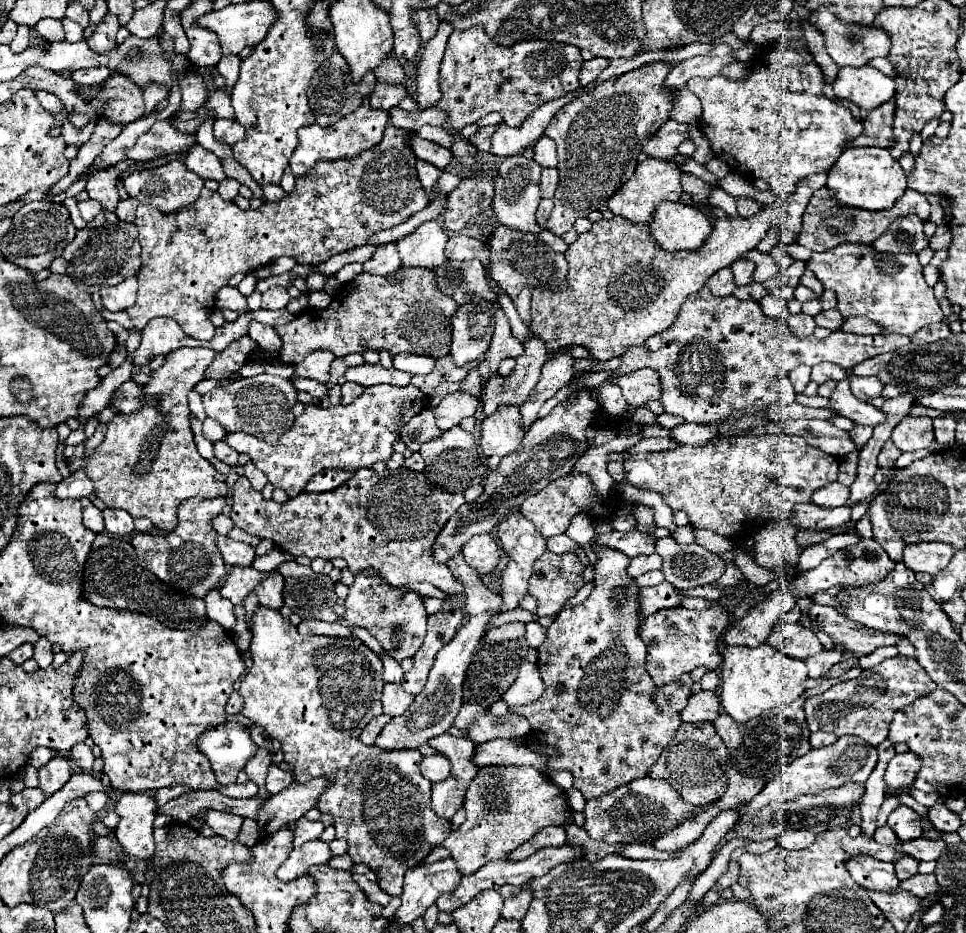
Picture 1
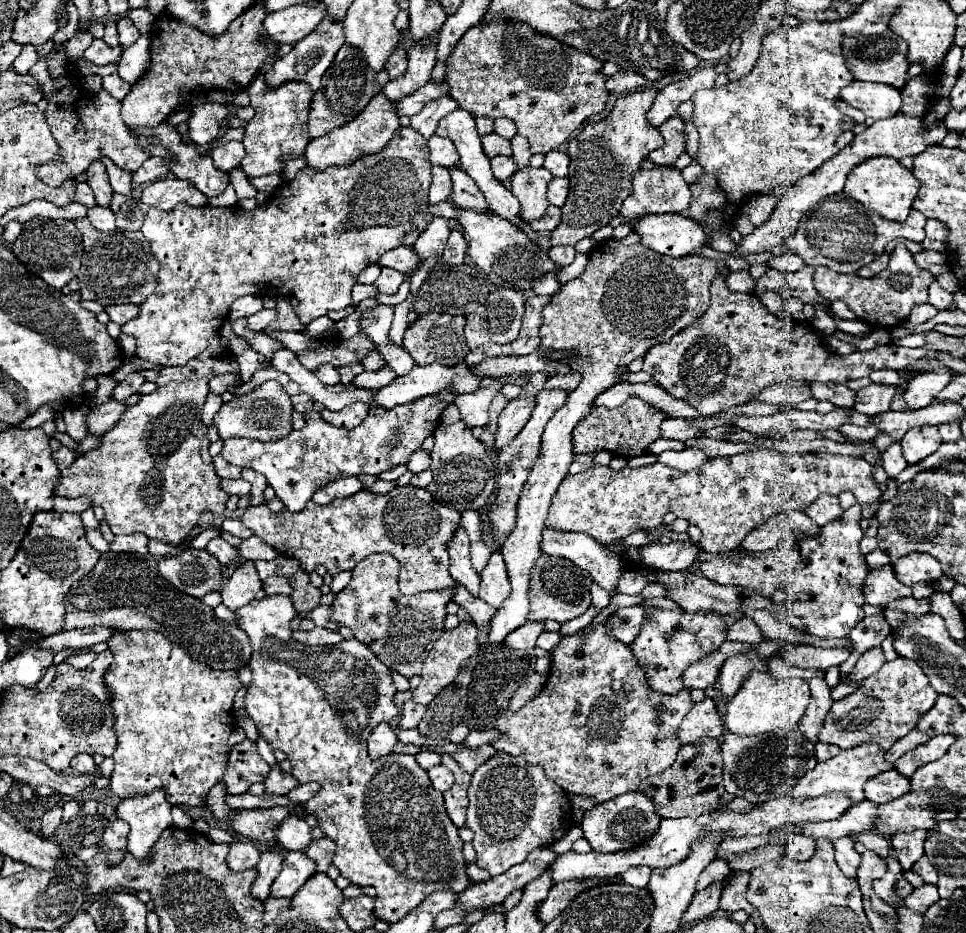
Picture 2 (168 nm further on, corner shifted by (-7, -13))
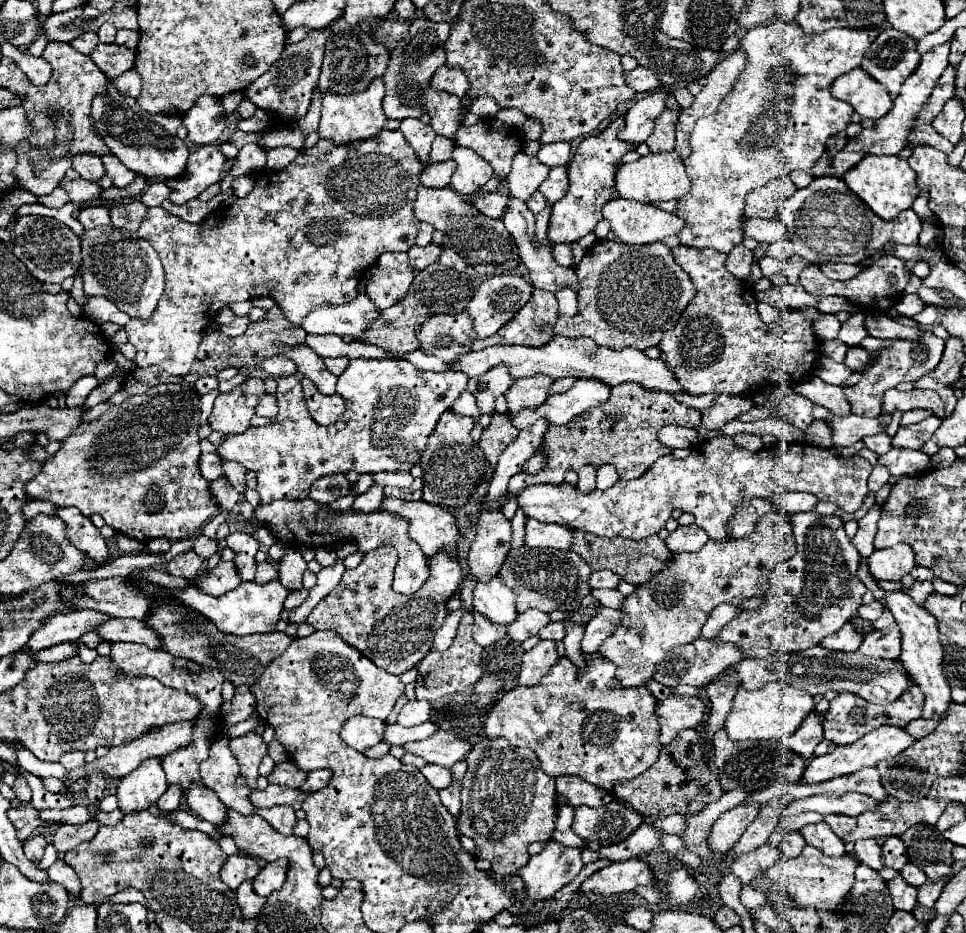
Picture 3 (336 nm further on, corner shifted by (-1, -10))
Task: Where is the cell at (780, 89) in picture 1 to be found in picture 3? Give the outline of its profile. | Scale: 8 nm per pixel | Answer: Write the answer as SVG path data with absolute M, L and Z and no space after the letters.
M776 21L770 25L758 25L746 31L740 39L740 47L746 51L746 69L740 73L732 91L724 97L718 111L710 117L696 121L690 133L690 157L684 161L692 189L686 197L678 201L676 215L686 221L686 229L678 233L678 239L686 247L706 249L712 247L720 253L730 253L730 249L742 241L742 221L744 221L744 197L766 185L770 179L788 175L794 169L812 169L812 165L822 157L826 141L830 135L840 133L848 127L854 109L844 101L830 95L830 85L836 77L856 69L868 49L868 45L878 37L878 29L828 29L824 33L802 33L796 21Z

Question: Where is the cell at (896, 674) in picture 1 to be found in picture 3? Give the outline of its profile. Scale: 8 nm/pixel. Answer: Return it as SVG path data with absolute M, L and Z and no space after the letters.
M908 675L908 679L910 679L910 687L896 699L896 701L892 701L892 703L888 703L888 705L870 705L868 701L864 701L862 697L858 697L856 693L840 693L838 697L834 697L832 701L830 701L830 709L824 713L824 737L826 739L830 739L830 741L834 741L836 745L850 745L850 743L854 743L854 741L858 741L860 737L864 737L866 733L870 733L870 731L874 731L874 729L878 729L878 727L884 727L884 725L894 725L894 727L906 727L910 721L914 721L914 719L918 719L918 717L922 717L922 707L924 707L924 695L922 695L922 689L920 689L920 685L916 683L916 681L912 681L912 677Z

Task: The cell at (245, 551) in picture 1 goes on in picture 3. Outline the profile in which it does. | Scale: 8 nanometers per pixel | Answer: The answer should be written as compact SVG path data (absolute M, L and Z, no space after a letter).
M200 535L200 537L196 539L196 543L194 543L194 551L196 551L196 555L200 555L202 559L210 559L218 549L220 549L218 543L216 543L214 539L206 537L206 535Z

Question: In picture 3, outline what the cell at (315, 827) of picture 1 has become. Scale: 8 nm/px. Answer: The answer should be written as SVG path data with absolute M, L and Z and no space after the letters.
M274 807L274 809L258 809L256 811L264 821L270 823L272 829L276 829L282 835L292 835L292 829L296 825L294 809L290 807Z

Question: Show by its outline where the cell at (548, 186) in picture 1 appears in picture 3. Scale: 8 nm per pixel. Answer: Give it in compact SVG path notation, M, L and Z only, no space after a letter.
M554 167L550 169L550 175L546 177L546 181L540 185L540 193L548 199L548 203L556 203L558 199L564 197L568 189L568 175L566 175L566 167Z

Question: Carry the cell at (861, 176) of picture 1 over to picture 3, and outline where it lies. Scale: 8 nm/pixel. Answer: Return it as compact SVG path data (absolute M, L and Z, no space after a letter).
M870 155L864 157L854 169L850 169L844 177L846 185L882 219L896 219L900 211L910 209L920 189L916 185L916 173L904 159L894 155Z

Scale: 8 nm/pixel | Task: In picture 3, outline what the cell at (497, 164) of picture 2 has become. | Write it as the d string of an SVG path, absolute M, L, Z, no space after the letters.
M456 147L452 159L458 163L456 173L452 175L452 183L450 187L458 193L468 195L470 191L484 187L486 181L492 177L492 165L488 161L484 161L480 155L476 155L474 151L466 149L466 147Z

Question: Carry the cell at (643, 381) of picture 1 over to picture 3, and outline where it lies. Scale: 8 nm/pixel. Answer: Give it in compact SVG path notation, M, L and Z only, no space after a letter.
M578 379L572 389L568 389L562 395L550 395L544 405L538 409L522 411L518 417L512 417L512 423L516 429L524 429L526 425L532 425L536 417L546 417L550 425L564 425L572 417L584 413L586 409L604 405L610 399L610 385L602 381L590 381L590 379Z

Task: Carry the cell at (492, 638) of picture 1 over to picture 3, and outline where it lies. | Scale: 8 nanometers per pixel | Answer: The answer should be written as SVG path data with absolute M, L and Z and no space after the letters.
M528 609L522 615L518 615L514 623L508 625L508 637L512 641L522 643L524 639L528 639L532 635L538 635L538 631L548 623L550 623L548 613L542 613L542 611L536 611L536 609Z

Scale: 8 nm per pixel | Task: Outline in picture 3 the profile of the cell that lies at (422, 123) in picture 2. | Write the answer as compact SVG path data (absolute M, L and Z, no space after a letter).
M404 119L402 125L400 125L400 131L404 133L406 141L416 149L420 161L422 161L424 165L428 165L426 157L428 157L428 153L430 153L432 141L434 141L434 137L436 137L434 129L432 129L430 125L426 125L424 121L420 121L420 119Z

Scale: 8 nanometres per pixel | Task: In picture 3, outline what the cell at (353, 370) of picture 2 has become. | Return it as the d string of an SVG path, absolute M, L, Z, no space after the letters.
M338 357L338 359L324 359L324 363L326 363L328 371L332 371L334 375L340 375L340 373L346 369L348 361L350 361L348 357Z

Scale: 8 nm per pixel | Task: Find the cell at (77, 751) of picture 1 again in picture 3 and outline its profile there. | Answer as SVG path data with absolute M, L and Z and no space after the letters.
M70 751L70 753L66 753L66 755L60 757L60 763L64 765L64 769L74 771L74 769L78 769L78 767L84 765L84 751Z

